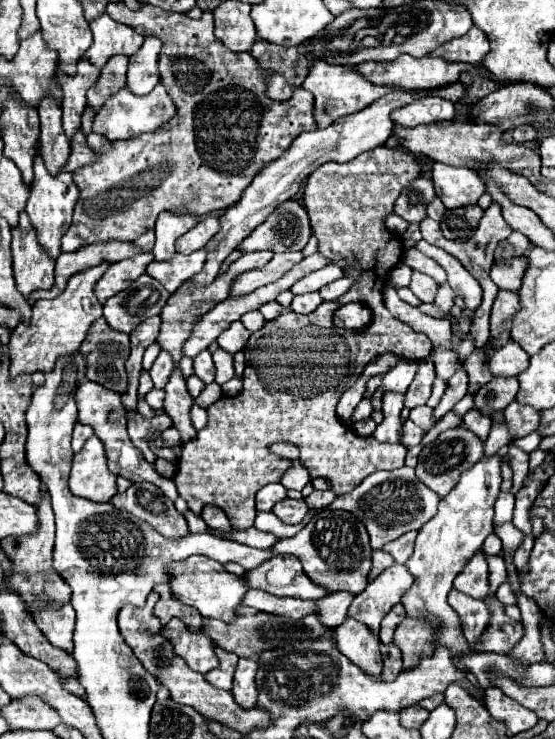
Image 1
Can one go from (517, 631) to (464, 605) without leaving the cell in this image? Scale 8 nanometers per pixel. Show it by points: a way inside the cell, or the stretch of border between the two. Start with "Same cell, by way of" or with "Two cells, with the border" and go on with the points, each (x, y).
Two cells, with the border (476, 650), (483, 641), (484, 633), (488, 631), (489, 621), (491, 620), (489, 605), (485, 601)

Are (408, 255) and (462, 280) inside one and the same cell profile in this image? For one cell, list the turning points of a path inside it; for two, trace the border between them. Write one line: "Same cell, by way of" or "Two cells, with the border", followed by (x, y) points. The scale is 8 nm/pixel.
Two cells, with the border (414, 246), (419, 252), (430, 256), (439, 264), (447, 273), (448, 283)

